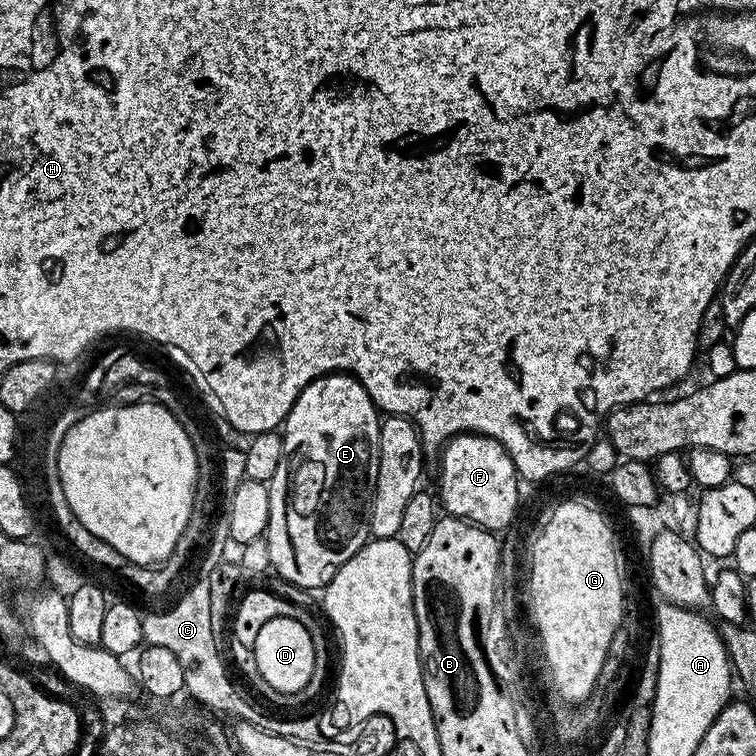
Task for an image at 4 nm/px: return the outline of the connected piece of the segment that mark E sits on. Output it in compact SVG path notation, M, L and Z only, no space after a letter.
M334 372L331 376L319 376L317 380L312 380L304 387L302 394L294 402L290 414L285 418L282 425L282 435L284 445L282 446L282 462L278 462L278 470L274 470L274 478L267 483L268 493L273 498L270 506L270 518L268 519L268 530L266 541L269 548L269 558L272 564L271 569L278 572L279 576L286 581L306 590L317 590L327 587L333 580L334 574L358 550L363 548L370 539L372 527L370 526L370 514L372 513L372 499L376 493L376 483L378 482L378 434L380 433L380 422L382 416L376 404L370 398L370 394L351 374Z

